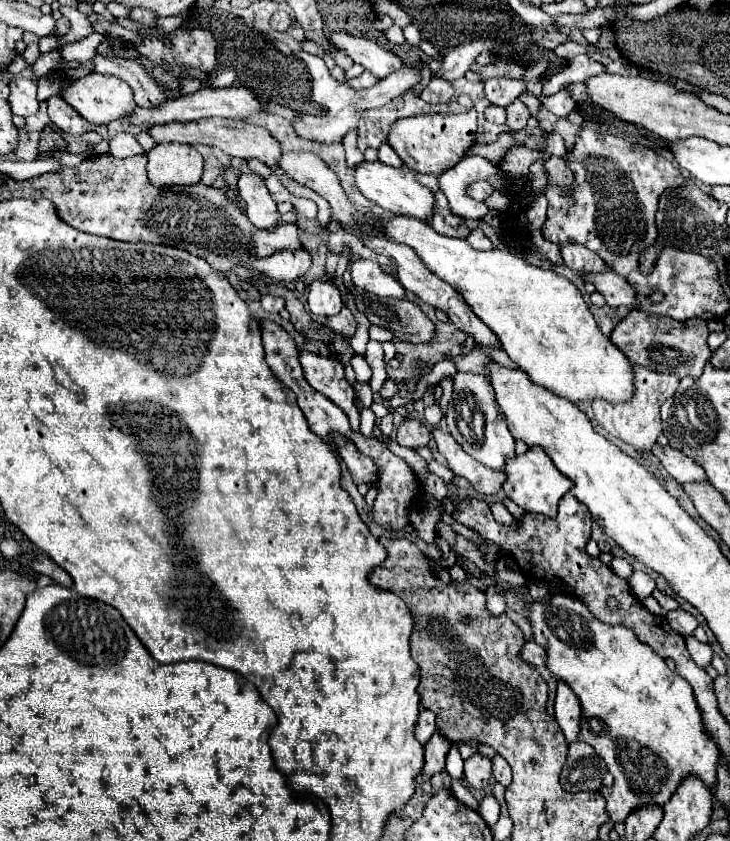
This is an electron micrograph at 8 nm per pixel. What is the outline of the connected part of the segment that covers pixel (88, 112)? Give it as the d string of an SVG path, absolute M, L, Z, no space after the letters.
M91 72L79 80L69 82L63 88L61 98L67 104L71 104L85 120L89 120L93 124L109 124L113 120L119 120L119 118L123 118L123 114L127 114L127 110L131 110L131 106L135 106L133 92L123 80L119 80L115 76L97 74L97 72Z

